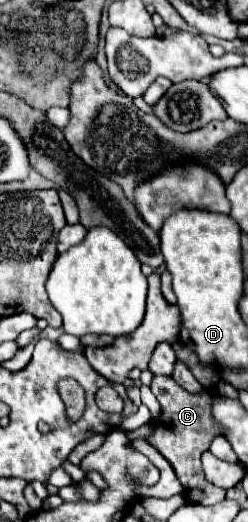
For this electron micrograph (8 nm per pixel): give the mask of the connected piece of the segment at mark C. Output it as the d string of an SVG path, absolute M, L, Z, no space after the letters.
M154 376L154 380L152 380L152 392L162 404L162 414L158 420L154 420L154 432L146 440L150 440L150 444L156 446L160 450L160 454L164 454L168 458L168 462L176 470L178 478L186 486L184 496L188 502L206 504L206 506L220 502L226 496L226 490L210 486L204 480L202 466L200 466L202 452L206 452L212 438L220 434L218 426L214 426L214 422L210 418L210 402L212 402L210 392L204 390L202 394L190 394L190 392L182 390L182 386L178 386L178 382L174 382L172 378L158 378L158 376Z

